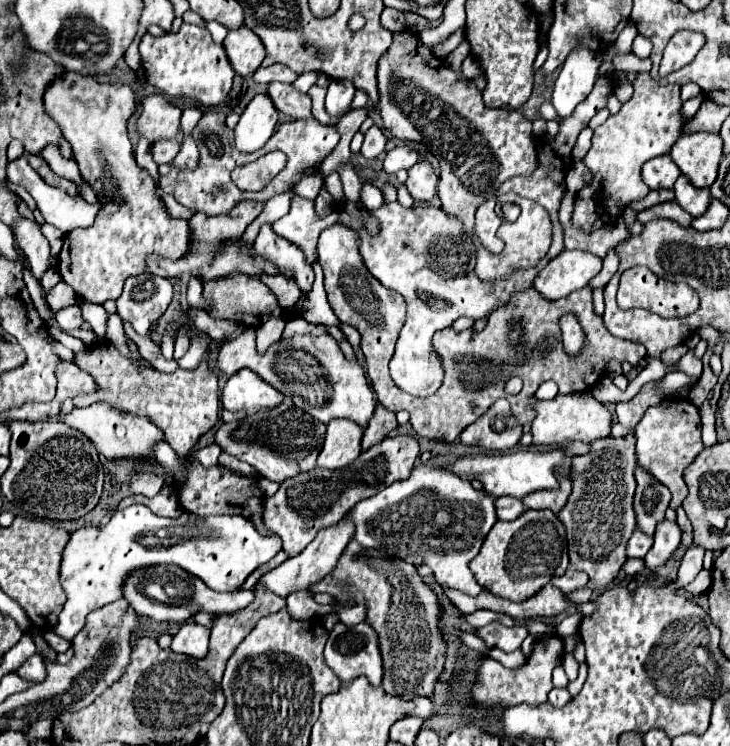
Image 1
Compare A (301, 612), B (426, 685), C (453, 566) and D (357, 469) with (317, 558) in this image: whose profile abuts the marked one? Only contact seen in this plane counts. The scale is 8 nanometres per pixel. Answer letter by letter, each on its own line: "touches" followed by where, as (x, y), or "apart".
A: touches (298, 590)
B: touches (333, 568)
C: touches (353, 525)
D: touches (314, 537)

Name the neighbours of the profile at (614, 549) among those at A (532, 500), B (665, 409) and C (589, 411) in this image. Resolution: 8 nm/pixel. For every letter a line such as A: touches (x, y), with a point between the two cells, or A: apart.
A: touches (568, 495)
B: touches (635, 450)
C: touches (601, 438)

